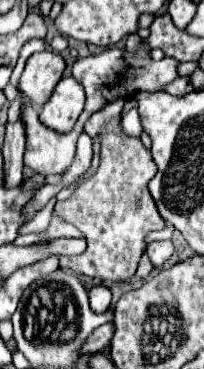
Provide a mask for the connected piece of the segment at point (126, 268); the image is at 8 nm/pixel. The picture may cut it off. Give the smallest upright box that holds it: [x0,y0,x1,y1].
[54,99,166,281]

